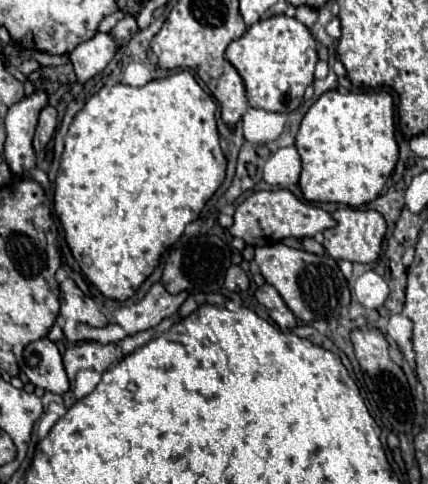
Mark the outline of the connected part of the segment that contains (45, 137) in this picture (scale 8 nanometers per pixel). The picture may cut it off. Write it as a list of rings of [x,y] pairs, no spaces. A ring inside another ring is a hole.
[[[45,106],[41,116],[39,116],[37,132],[35,132],[35,138],[33,138],[35,152],[41,152],[49,144],[49,140],[55,134],[55,128],[57,128],[57,110],[53,106]]]

